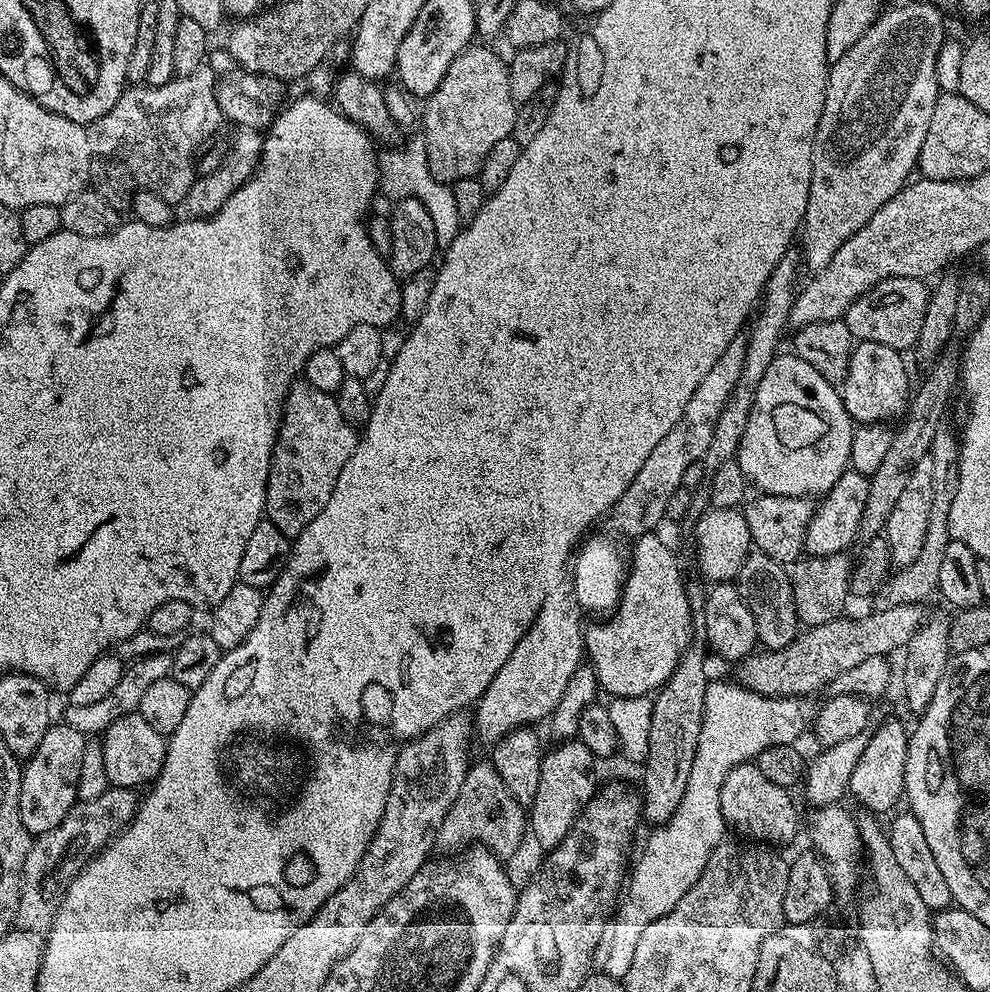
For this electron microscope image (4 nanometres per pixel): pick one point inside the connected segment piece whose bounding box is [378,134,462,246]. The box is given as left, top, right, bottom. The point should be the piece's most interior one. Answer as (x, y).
(404, 174)

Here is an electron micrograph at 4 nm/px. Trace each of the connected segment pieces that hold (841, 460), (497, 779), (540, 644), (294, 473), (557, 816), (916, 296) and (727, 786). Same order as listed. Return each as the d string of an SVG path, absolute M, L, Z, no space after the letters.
M778 354L770 366L766 366L762 382L758 382L750 418L746 422L746 434L742 434L735 459L740 461L749 481L755 487L756 484L760 487L757 489L761 493L770 496L820 498L829 492L834 482L838 482L843 472L849 471L853 431L854 421L840 396L840 388L818 370L814 370L810 362L802 362L802 358L794 354Z
M484 758L471 765L464 776L462 790L458 790L458 798L454 798L454 806L446 810L446 818L442 818L442 826L436 839L439 847L456 854L472 845L489 848L501 858L512 856L526 840L526 812L521 804L506 790L506 782L502 782L502 774L492 765L491 759Z
M554 591L542 602L538 618L534 618L530 630L514 646L510 658L506 658L502 670L498 670L494 682L490 682L475 705L474 736L479 743L481 740L487 746L495 746L516 728L536 726L539 720L547 721L551 717L570 678L574 678L586 656L586 624L580 621L580 616L580 605L567 591Z
M297 382L284 400L284 413L280 415L280 433L272 451L268 471L264 515L282 534L295 538L330 502L334 482L342 474L342 466L350 462L356 449L358 432L342 418L338 402L331 392L314 390L314 386Z
M568 738L557 744L560 745L553 752L548 750L543 753L538 792L530 805L530 836L536 839L537 846L543 850L560 845L580 811L598 791L596 776L592 773L594 757L591 750L579 738Z
M886 278L878 282L866 294L862 294L846 310L843 321L850 330L853 341L882 342L882 346L890 346L895 352L904 354L915 349L916 339L924 321L928 298L929 285L921 278Z
M754 762L740 764L722 784L721 805L725 825L732 827L743 839L780 846L788 844L798 832L798 814L789 789L774 784L770 778L764 777L762 770Z

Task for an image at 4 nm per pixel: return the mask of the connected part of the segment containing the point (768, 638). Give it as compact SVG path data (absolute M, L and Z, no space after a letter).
M753 550L748 553L746 562L742 562L742 570L738 570L734 583L746 606L750 606L750 614L754 614L757 641L768 650L790 646L790 642L794 642L794 638L800 635L802 625L794 606L794 590L789 569L770 558L770 554Z

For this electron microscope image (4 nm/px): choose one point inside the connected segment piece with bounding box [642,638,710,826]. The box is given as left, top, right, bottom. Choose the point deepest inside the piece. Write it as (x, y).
(678, 708)

